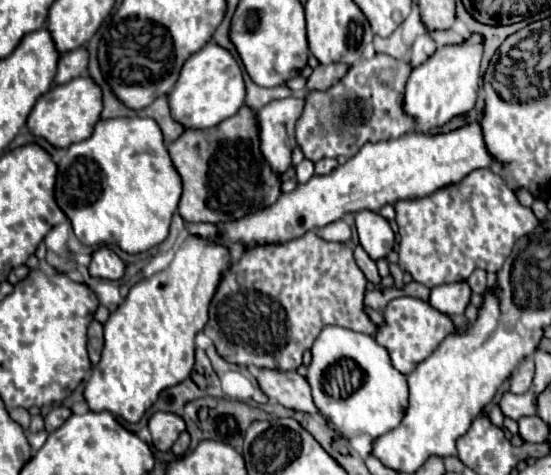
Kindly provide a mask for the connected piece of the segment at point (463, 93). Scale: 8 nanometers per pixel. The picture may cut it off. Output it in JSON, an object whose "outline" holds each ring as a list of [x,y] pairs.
{"outline":[[[470,34],[462,44],[438,48],[424,64],[416,66],[408,78],[404,94],[404,112],[418,120],[418,130],[442,126],[450,118],[466,114],[476,104],[480,88],[480,60],[484,52],[482,34]]]}

